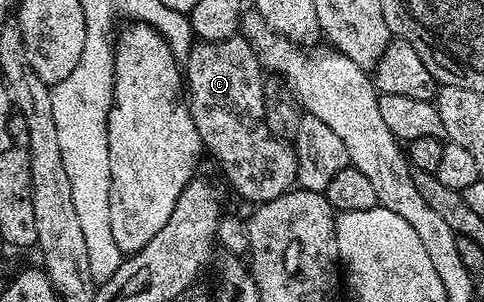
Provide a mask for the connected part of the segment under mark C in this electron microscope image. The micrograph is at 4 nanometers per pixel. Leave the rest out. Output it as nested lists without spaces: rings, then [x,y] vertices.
[[[241,33],[218,43],[194,42],[183,63],[183,83],[187,88],[189,112],[195,121],[195,129],[199,129],[202,148],[208,154],[209,151],[213,154],[213,159],[221,166],[226,181],[249,205],[271,201],[290,190],[297,182],[296,150],[286,140],[274,136],[273,131],[264,123],[265,106],[260,97],[266,82],[261,60],[253,50],[253,44]]]

